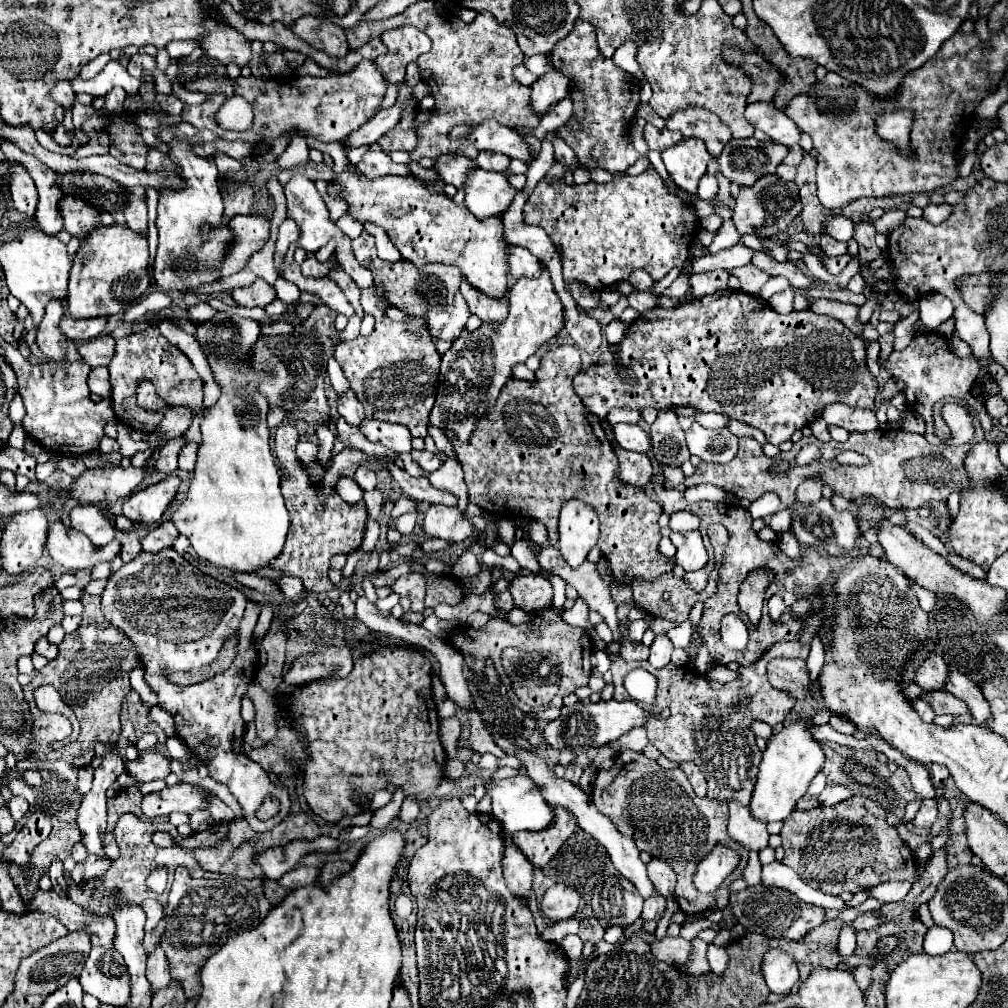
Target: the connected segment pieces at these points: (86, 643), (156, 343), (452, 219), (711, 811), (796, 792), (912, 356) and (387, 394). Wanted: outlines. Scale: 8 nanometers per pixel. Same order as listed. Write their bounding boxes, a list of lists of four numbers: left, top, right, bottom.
[[23,593,141,767],[109,325,203,433],[337,173,509,299],[591,751,749,915],[749,721,825,821],[885,331,993,445],[335,285,441,437]]

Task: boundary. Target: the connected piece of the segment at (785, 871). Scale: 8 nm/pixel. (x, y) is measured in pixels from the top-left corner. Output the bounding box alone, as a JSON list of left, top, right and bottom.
[761,863,845,909]

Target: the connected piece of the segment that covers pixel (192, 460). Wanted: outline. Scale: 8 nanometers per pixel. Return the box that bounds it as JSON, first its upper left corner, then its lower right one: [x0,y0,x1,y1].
[178,442,197,472]

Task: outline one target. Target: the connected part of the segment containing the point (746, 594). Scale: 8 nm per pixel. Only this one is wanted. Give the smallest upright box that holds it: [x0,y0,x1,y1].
[739,573,769,623]

